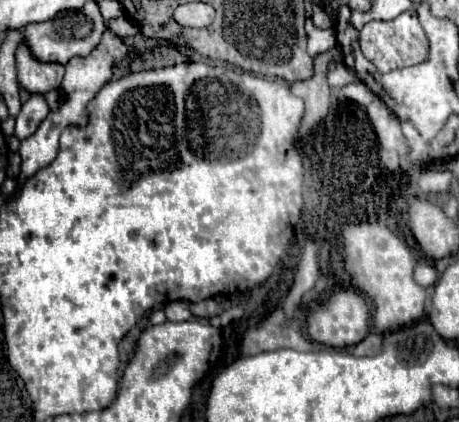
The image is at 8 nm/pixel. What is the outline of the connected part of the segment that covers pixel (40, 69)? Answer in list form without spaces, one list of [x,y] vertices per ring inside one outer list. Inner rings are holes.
[[[22,41],[16,49],[16,69],[20,85],[30,93],[48,93],[60,87],[64,77],[64,65],[46,63],[32,55],[26,41]]]

